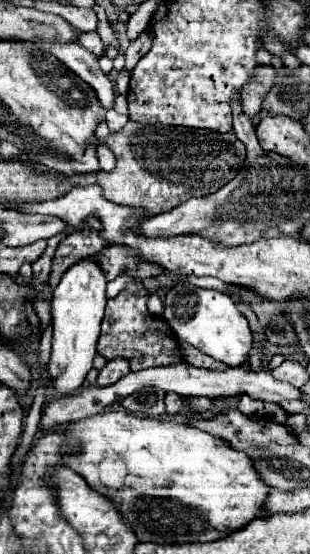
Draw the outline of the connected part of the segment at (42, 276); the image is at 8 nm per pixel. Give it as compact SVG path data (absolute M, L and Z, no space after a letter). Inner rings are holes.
M57 234L57 236L49 238L49 240L47 240L47 248L45 248L43 256L41 256L37 262L33 262L33 276L37 276L37 280L39 280L39 282L43 282L47 288L49 288L51 260L53 260L53 254L55 254L55 250L57 250L57 246L59 246L59 242L61 242L63 238L65 238L65 234Z

